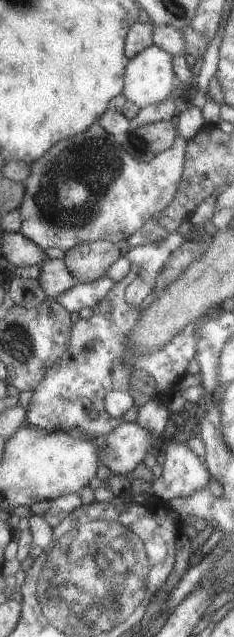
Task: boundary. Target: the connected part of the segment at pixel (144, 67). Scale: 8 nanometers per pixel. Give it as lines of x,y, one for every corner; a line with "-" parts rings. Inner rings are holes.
155,43
128,63
124,94
146,108
169,99
179,83
176,57

